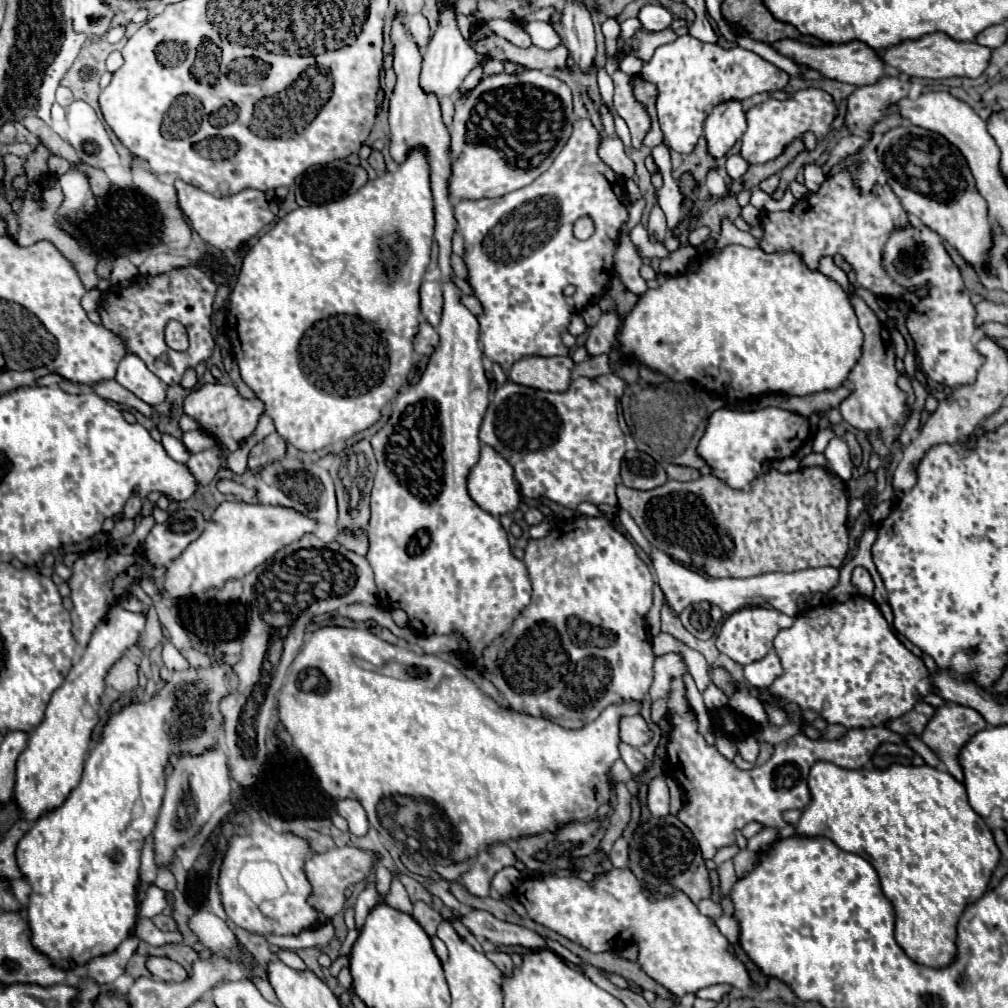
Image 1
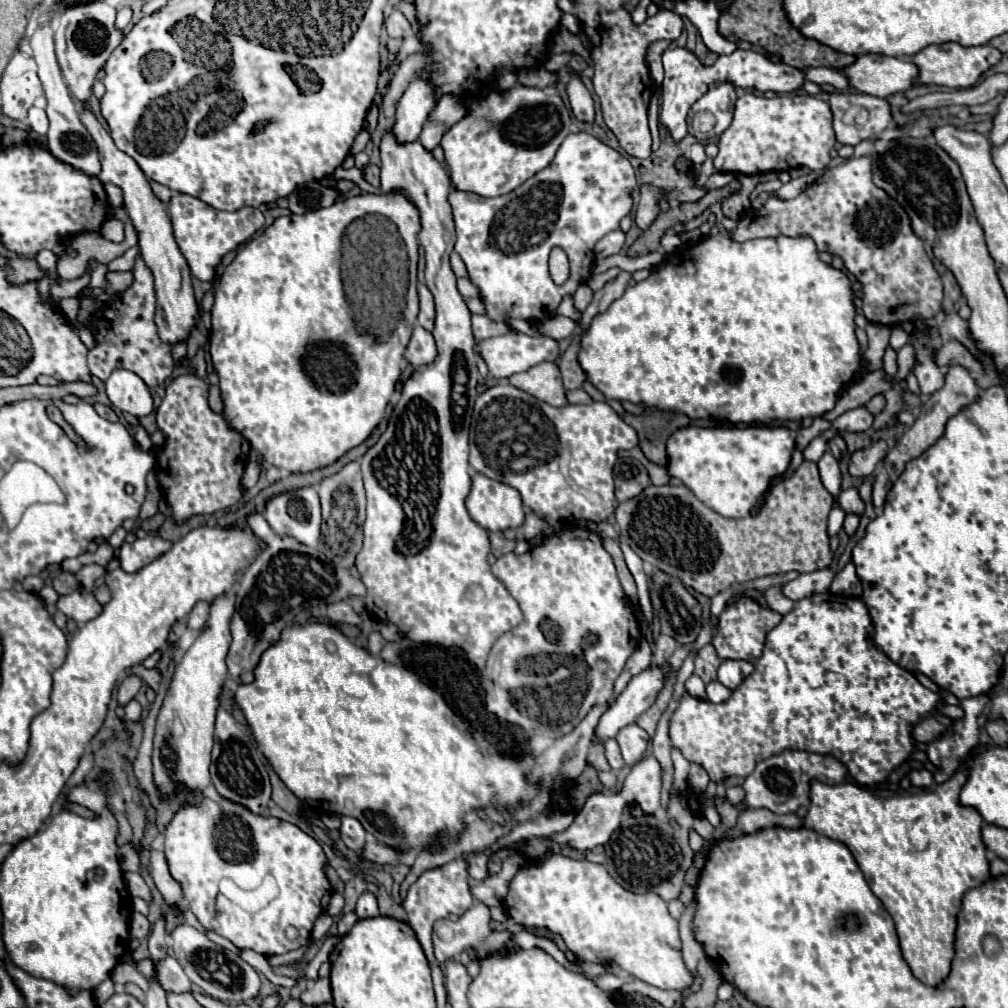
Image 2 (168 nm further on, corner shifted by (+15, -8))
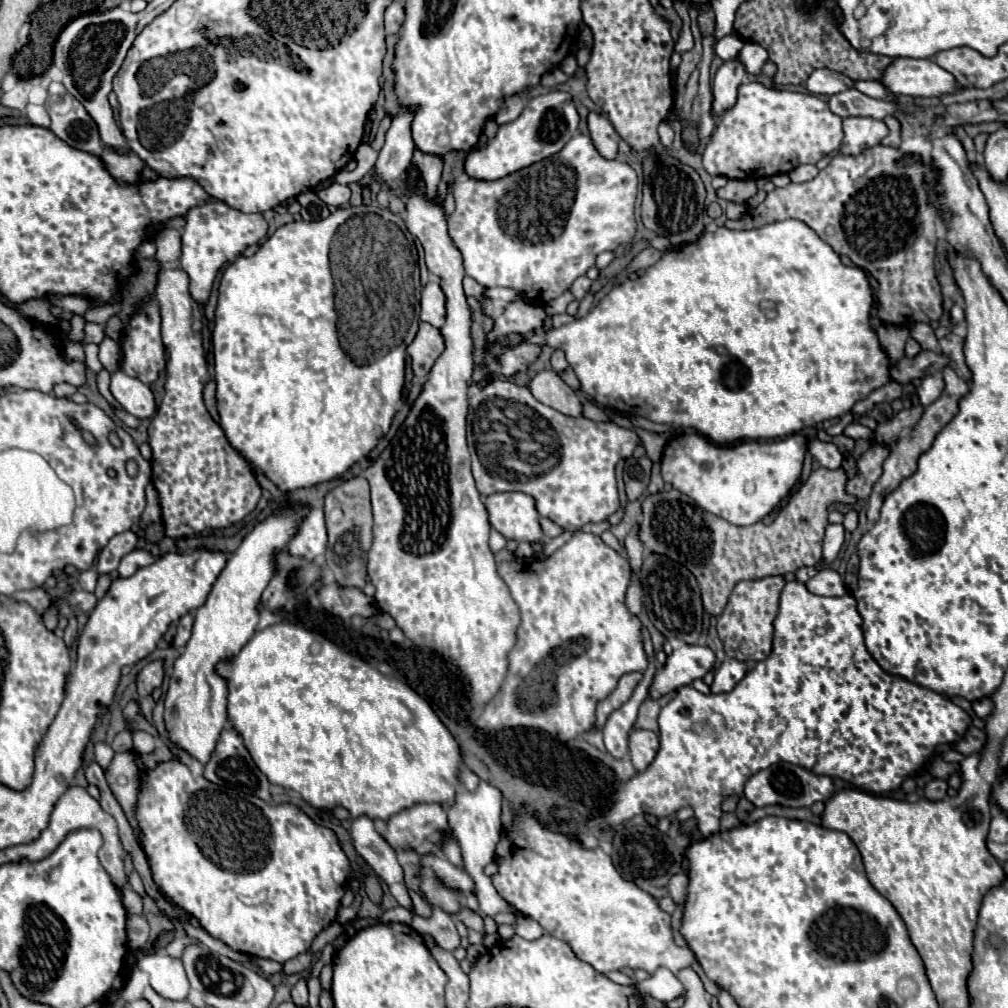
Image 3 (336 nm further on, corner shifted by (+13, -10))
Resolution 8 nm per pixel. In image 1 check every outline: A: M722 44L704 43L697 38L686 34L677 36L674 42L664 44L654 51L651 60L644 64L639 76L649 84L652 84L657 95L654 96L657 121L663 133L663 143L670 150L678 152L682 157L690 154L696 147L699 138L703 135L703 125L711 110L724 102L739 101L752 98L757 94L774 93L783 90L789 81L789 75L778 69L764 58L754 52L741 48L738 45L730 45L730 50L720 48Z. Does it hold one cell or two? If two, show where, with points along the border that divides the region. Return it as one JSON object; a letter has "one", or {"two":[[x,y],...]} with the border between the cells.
{"A":"one"}

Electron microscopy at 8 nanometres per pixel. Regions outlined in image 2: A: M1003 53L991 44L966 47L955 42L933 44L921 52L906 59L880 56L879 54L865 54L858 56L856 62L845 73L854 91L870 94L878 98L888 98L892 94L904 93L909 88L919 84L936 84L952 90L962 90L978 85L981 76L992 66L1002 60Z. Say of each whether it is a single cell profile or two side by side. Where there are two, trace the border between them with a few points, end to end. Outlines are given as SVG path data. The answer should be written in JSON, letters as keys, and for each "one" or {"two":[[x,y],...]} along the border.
{"A":{"two":[[908,58],[918,69],[917,80],[920,83]]}}

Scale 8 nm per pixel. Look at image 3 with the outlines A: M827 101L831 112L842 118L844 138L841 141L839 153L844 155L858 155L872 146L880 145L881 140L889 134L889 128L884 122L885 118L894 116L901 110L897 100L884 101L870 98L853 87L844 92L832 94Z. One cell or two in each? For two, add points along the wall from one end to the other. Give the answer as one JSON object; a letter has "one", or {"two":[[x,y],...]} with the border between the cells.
{"A":{"two":[[842,119],[849,115],[866,115],[884,120]]}}

